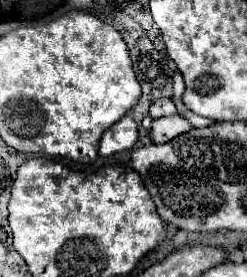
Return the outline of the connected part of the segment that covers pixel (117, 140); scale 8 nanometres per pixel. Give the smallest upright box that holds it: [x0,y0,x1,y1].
[99,115,139,157]

